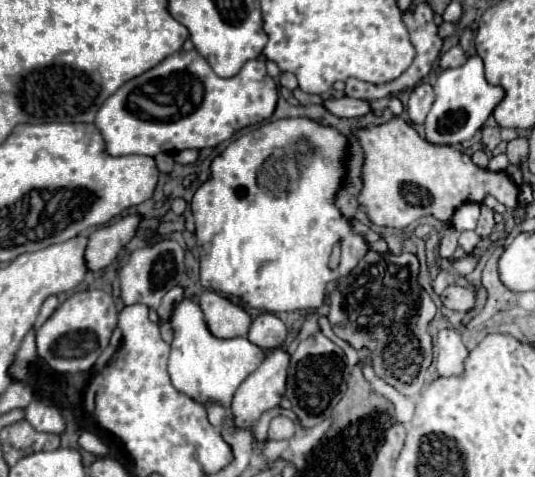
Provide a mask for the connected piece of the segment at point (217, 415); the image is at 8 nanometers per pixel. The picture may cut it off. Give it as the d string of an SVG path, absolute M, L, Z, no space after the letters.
M211 403L211 405L207 405L207 415L209 415L209 421L217 427L217 425L221 425L221 423L223 423L223 419L225 419L227 411L225 411L221 405Z

